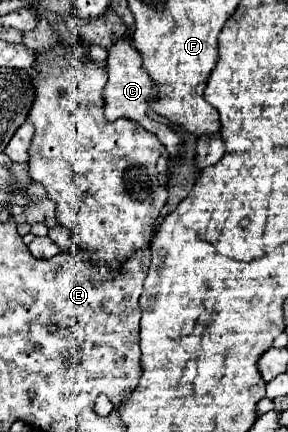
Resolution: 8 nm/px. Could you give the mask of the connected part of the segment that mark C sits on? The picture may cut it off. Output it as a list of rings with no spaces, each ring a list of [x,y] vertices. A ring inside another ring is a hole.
[[[119,39],[117,45],[113,45],[109,49],[107,73],[109,73],[109,81],[107,81],[107,87],[105,87],[105,117],[109,121],[115,121],[119,117],[127,117],[127,119],[139,123],[141,127],[151,131],[167,147],[169,155],[177,157],[179,147],[181,147],[181,137],[173,129],[169,129],[167,125],[161,125],[147,115],[149,109],[151,109],[151,103],[157,99],[157,85],[153,83],[153,79],[143,69],[143,63],[141,63],[137,49],[127,39]]]

